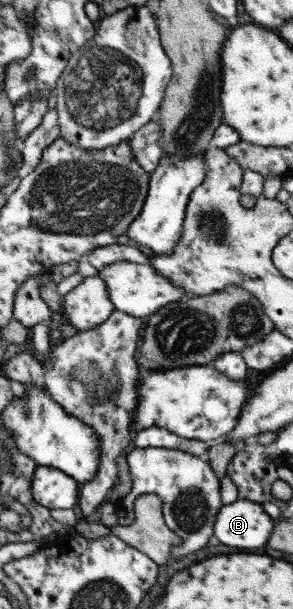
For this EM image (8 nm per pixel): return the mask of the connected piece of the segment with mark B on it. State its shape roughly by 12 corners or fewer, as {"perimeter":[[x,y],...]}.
{"perimeter":[[240,498],[218,510],[220,546],[260,548],[274,520]]}

